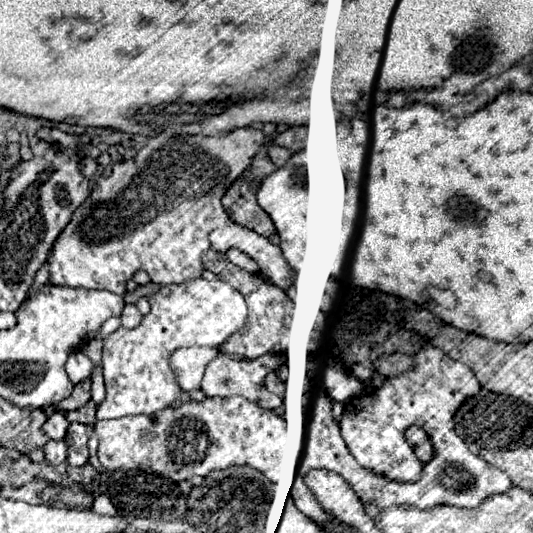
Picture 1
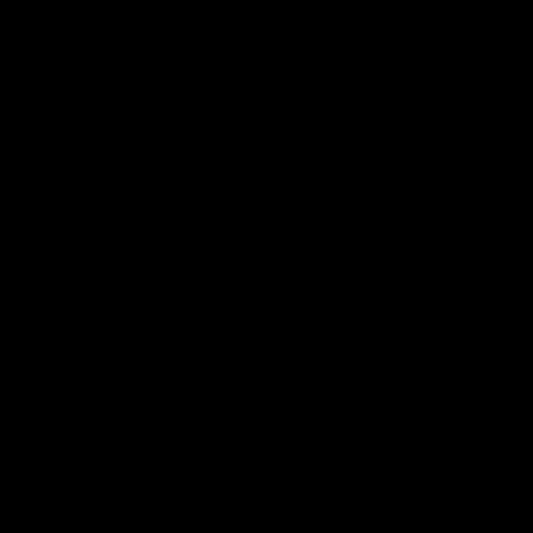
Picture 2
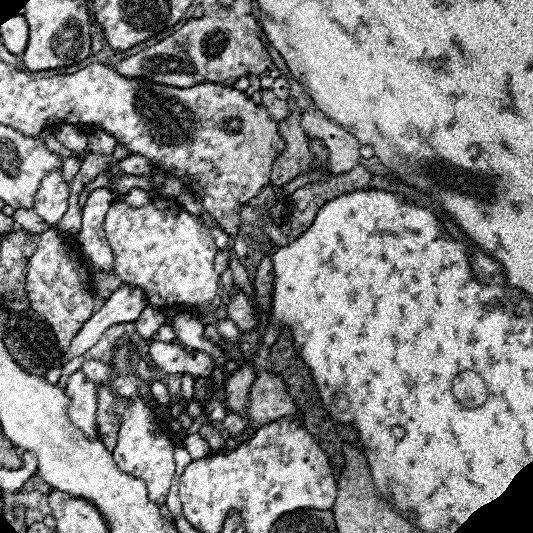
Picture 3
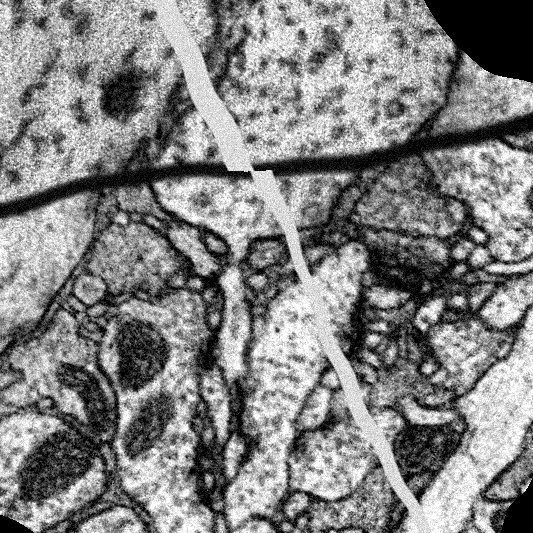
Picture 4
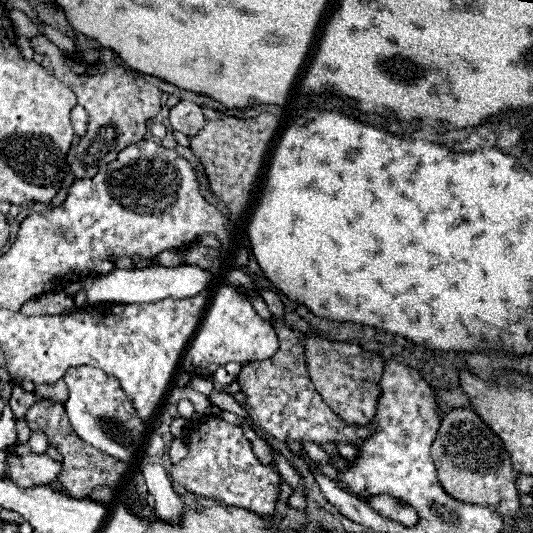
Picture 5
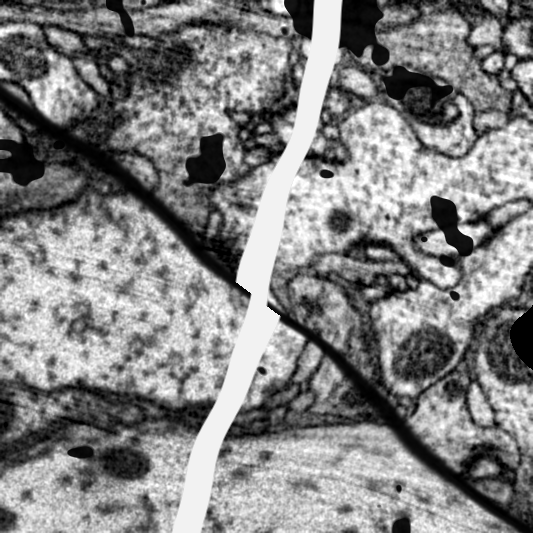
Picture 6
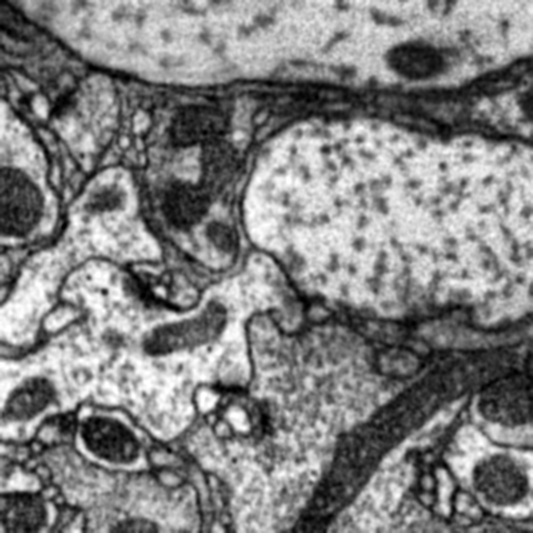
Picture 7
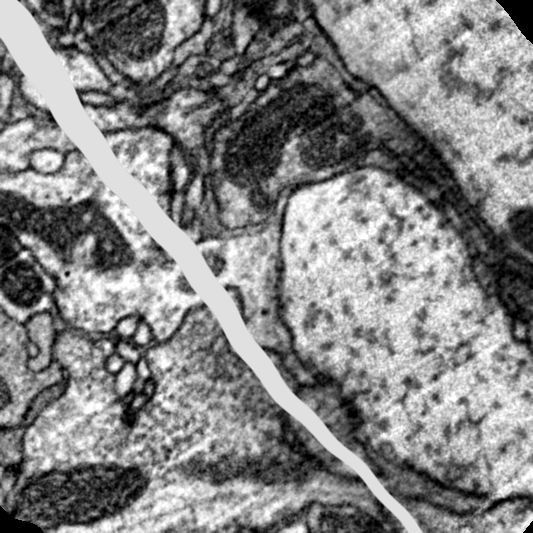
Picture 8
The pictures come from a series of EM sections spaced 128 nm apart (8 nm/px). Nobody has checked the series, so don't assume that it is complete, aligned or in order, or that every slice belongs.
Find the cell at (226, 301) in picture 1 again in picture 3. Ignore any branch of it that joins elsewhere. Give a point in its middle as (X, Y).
(167, 253)

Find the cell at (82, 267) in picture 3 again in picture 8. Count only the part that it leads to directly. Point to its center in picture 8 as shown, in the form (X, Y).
(22, 288)

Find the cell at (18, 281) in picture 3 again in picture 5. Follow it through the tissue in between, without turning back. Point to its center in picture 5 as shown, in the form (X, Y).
(86, 467)

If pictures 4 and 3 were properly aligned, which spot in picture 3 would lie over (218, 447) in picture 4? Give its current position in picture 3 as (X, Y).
(103, 166)

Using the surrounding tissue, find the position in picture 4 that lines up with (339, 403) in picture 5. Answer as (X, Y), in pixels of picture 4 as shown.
(439, 212)

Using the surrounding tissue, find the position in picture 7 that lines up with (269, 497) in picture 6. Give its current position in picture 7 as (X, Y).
(275, 24)

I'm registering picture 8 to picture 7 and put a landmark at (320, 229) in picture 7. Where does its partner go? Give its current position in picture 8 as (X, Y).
(339, 270)

